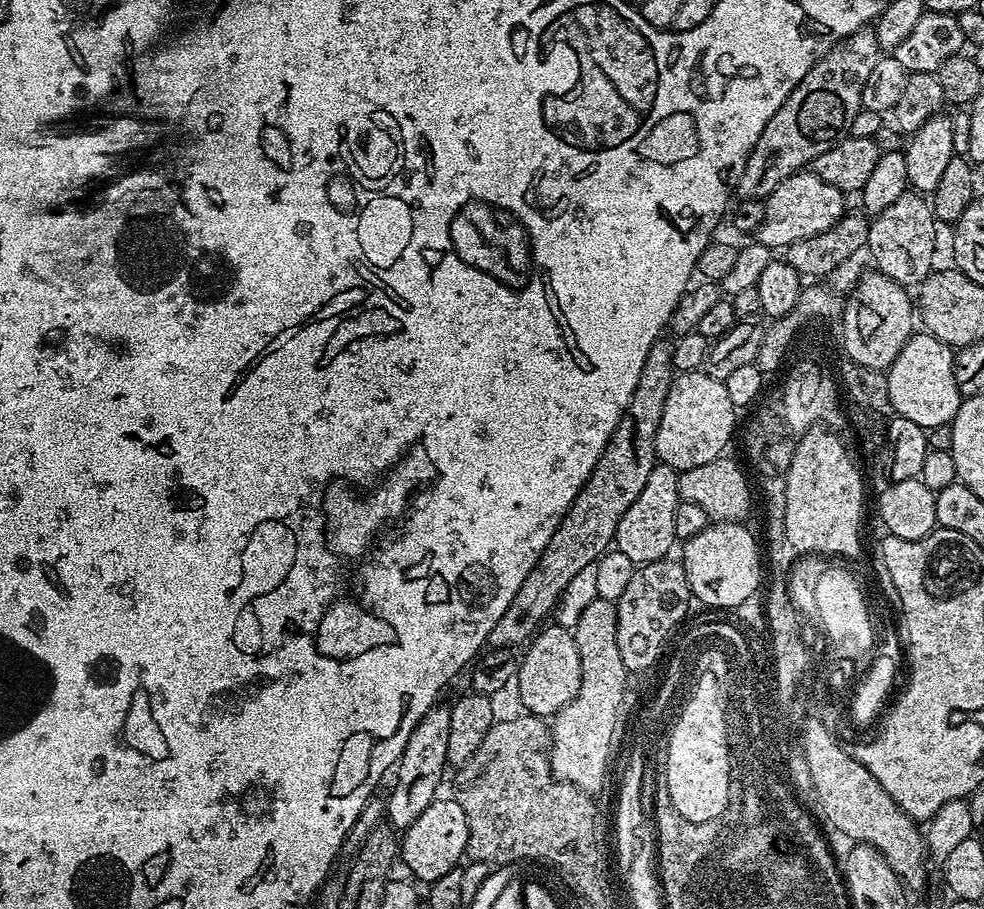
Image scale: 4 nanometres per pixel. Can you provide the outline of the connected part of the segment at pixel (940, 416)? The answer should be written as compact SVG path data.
M920 330L912 335L898 350L898 358L886 369L889 384L889 402L891 411L902 418L910 418L910 422L918 422L926 430L934 426L951 424L952 419L958 414L962 399L958 390L958 382L954 378L954 352L948 345L934 338L930 333Z

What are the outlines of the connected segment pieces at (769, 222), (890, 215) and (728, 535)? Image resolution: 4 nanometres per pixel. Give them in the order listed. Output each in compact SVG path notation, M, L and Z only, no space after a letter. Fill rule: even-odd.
M811 170L795 172L786 178L763 201L764 220L754 233L755 243L773 250L785 250L800 239L813 238L828 231L845 215L845 193L824 182Z
M915 191L902 193L898 199L890 202L890 206L886 206L886 210L877 212L871 217L866 252L872 255L872 260L876 263L873 264L875 271L905 286L919 285L934 268L932 255L936 252L936 228L938 229L938 221L936 215L932 213L931 203Z
M719 522L709 523L708 528L702 530L700 534L694 534L694 538L690 538L689 540L683 541L682 548L684 548L684 556L682 555L682 563L684 565L684 569L686 570L686 578L688 579L688 588L692 591L693 597L701 605L707 606L709 609L712 608L736 608L739 604L744 604L748 599L751 598L752 595L755 594L756 591L761 591L762 582L760 586L760 562L762 566L762 548L758 543L756 545L756 540L752 537L752 532L745 526L743 523L738 524L722 524Z

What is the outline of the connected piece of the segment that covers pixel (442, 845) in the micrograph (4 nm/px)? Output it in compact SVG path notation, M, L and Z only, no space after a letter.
M438 798L434 802L430 802L430 806L426 806L426 810L422 810L422 814L417 820L403 829L402 839L398 844L398 856L404 864L417 876L417 881L431 882L442 878L442 874L450 874L452 868L457 867L465 859L468 850L468 823L466 822L466 810L462 810L462 806L458 806L458 802L454 798Z

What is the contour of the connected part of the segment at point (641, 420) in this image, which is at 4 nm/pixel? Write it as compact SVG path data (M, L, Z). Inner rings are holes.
M657 340L650 350L646 366L642 370L642 378L638 378L638 386L630 398L630 406L622 414L602 458L594 466L584 489L573 502L572 509L562 518L554 538L550 538L546 550L538 558L534 570L530 570L526 582L518 586L518 594L514 594L514 602L510 602L506 614L498 618L498 626L490 630L487 642L489 649L516 650L516 647L519 649L527 645L545 621L555 613L556 604L566 586L570 586L570 581L581 570L593 567L609 551L616 539L618 522L622 522L622 514L626 514L626 510L634 506L634 498L642 494L642 486L646 486L650 470L654 470L658 463L656 435L662 422L662 410L666 406L666 394L670 394L674 379L673 345L666 340Z

